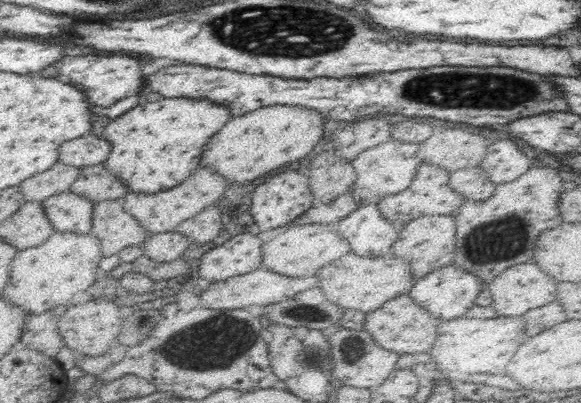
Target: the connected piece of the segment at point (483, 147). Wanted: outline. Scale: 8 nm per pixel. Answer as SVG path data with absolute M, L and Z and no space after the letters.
M453 125L446 126L446 130L430 136L420 146L418 158L450 172L478 164L489 146L486 138L482 138L482 132L470 134L467 130L454 130Z

